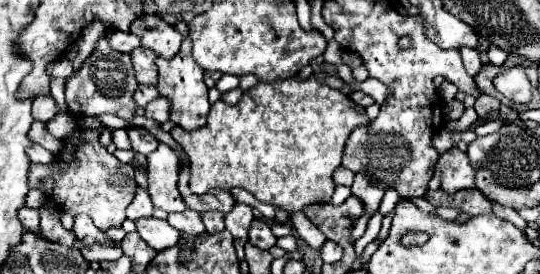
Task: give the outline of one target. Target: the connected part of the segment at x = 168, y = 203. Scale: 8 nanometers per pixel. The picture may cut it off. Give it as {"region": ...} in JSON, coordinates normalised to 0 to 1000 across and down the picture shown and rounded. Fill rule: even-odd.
{"region":[[[296,518],[293,540],[274,562],[270,606],[274,708],[289,759],[300,759],[307,774],[337,774],[344,759],[326,686],[330,620],[333,620],[330,569],[304,518]]]}

